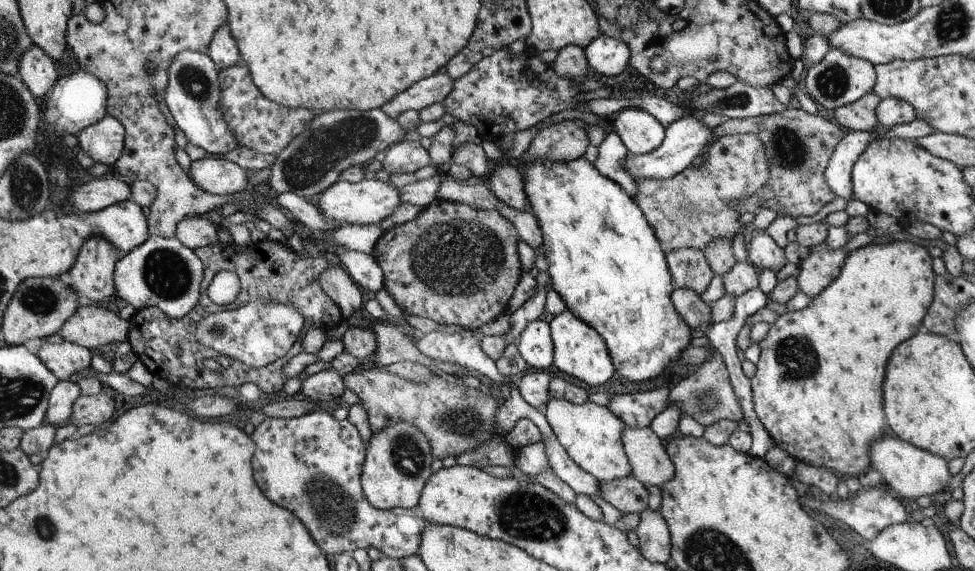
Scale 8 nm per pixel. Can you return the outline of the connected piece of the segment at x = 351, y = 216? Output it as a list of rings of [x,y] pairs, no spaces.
[[[344,180],[332,184],[325,192],[320,194],[318,200],[319,210],[326,219],[336,220],[343,224],[377,224],[384,218],[392,216],[394,210],[402,204],[400,192],[393,184],[381,180],[360,180],[350,183]]]

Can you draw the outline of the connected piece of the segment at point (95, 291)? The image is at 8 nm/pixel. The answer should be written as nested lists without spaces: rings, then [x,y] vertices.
[[[94,236],[82,244],[73,268],[65,275],[78,298],[88,298],[96,303],[114,294],[114,266],[122,254],[102,236]]]

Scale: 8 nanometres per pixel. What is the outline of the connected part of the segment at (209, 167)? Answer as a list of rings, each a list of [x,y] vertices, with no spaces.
[[[202,158],[192,162],[190,179],[198,188],[216,195],[245,195],[249,171],[224,158]]]

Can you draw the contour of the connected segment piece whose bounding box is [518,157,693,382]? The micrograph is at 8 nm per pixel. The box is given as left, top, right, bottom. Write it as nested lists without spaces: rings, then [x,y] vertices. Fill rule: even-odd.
[[[584,157],[568,162],[550,162],[550,160],[544,159],[532,160],[530,164],[524,165],[523,163],[519,163],[518,165],[523,175],[526,198],[528,198],[528,202],[532,207],[533,215],[536,220],[538,220],[538,226],[540,230],[542,230],[543,247],[541,252],[549,266],[549,280],[552,283],[553,290],[556,290],[556,292],[560,294],[560,298],[564,300],[567,309],[570,310],[574,316],[586,322],[590,328],[594,328],[594,330],[598,332],[600,338],[606,342],[606,348],[608,348],[608,352],[610,352],[610,360],[612,360],[615,370],[621,376],[631,382],[642,382],[643,380],[650,380],[659,376],[665,368],[671,366],[672,362],[680,360],[680,354],[690,346],[690,342],[693,338],[690,326],[688,326],[688,324],[684,322],[684,318],[678,314],[671,300],[674,285],[665,258],[666,251],[658,241],[653,229],[648,225],[638,204],[636,204],[633,198],[630,198],[616,182],[613,182],[610,178],[606,178],[606,176],[602,176],[602,174],[596,170],[594,163],[588,162]]]

